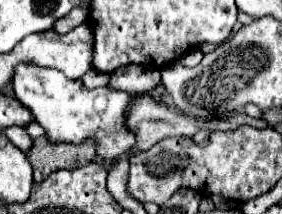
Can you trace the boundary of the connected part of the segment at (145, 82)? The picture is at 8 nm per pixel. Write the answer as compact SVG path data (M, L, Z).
M130 64L124 68L118 68L110 76L110 88L124 90L128 94L140 94L154 90L160 84L160 72L158 68L146 68L138 64Z

